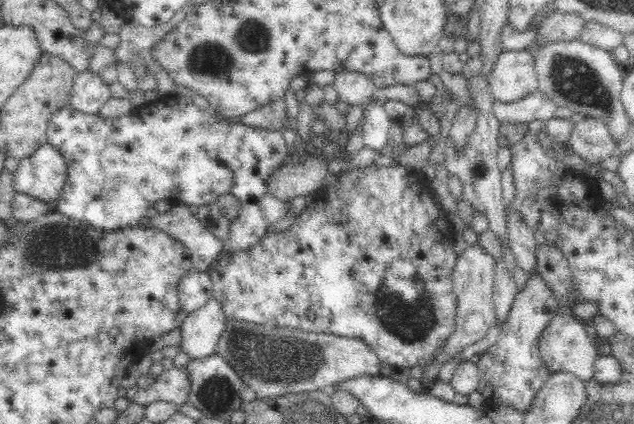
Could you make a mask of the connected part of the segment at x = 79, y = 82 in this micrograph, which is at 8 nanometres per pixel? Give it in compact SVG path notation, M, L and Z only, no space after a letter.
M78 73L72 87L69 106L83 114L97 114L112 99L110 86L101 80L99 74Z

